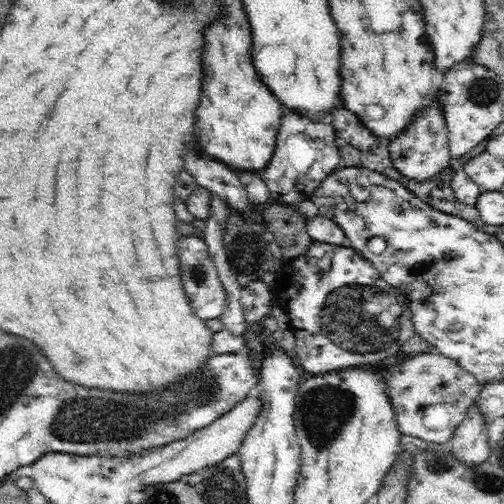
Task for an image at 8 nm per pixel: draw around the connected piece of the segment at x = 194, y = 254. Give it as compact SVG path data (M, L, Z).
M181 235L177 247L183 287L195 315L204 321L212 318L219 319L226 304L226 291L219 279L217 268L210 258L205 238L195 235Z

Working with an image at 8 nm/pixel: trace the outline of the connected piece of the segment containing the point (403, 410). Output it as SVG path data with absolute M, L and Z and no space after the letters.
M437 351L431 353L417 354L412 358L402 362L392 370L387 370L384 374L384 385L388 393L393 411L398 423L398 431L408 436L416 436L429 444L448 444L454 436L457 427L462 423L468 408L475 404L483 386L470 372L463 370L455 362L443 356Z

